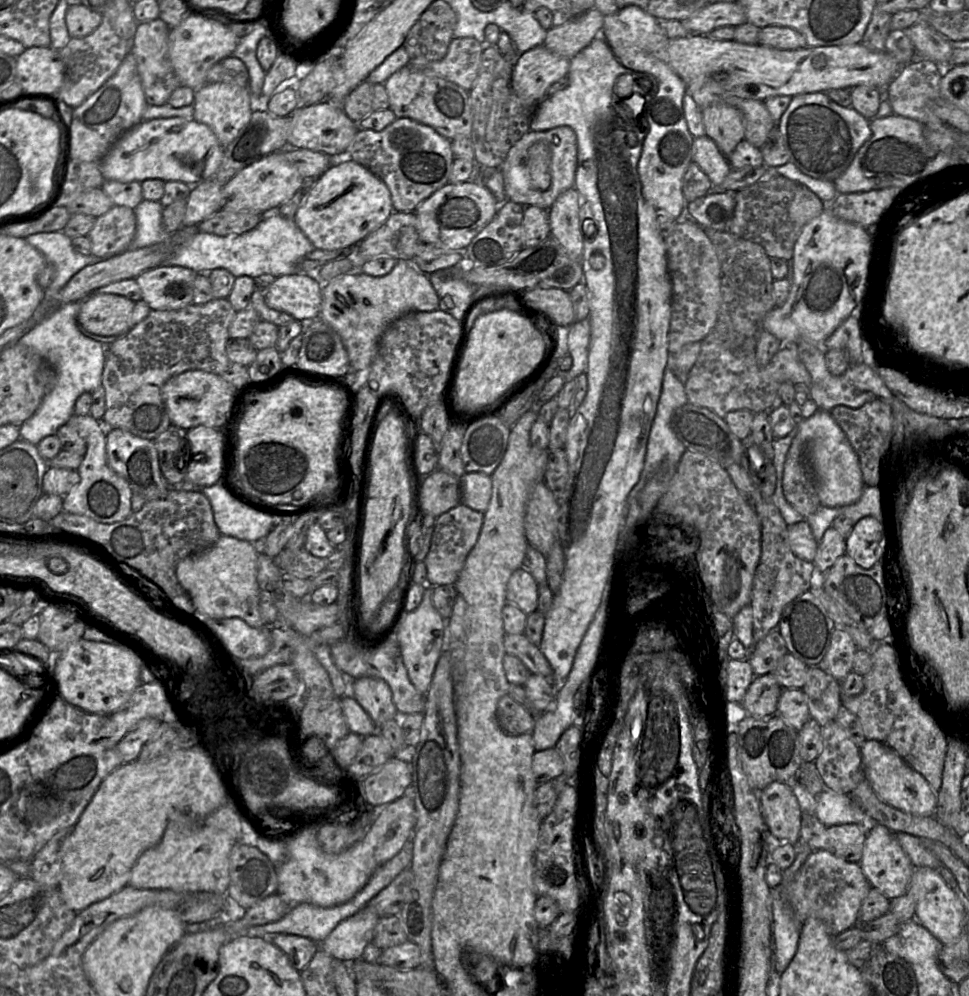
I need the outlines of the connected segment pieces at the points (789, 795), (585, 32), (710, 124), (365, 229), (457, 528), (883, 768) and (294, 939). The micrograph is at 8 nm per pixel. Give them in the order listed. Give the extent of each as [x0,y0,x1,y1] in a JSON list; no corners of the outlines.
[[758,781,802,844],[544,8,604,59],[702,102,745,158],[294,157,394,250],[423,503,484,587],[860,740,937,816],[272,934,320,972]]

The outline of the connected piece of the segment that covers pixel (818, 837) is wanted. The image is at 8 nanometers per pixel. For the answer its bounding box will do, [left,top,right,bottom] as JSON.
[807,814,867,863]

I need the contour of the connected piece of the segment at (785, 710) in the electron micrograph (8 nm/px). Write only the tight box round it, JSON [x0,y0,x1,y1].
[776,689,811,731]

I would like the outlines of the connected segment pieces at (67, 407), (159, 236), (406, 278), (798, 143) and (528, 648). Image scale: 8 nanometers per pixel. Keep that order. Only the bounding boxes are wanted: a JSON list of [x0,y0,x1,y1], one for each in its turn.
[[18,301,109,445],[128,199,168,250],[319,260,439,373],[777,93,870,181],[504,633,553,680]]

